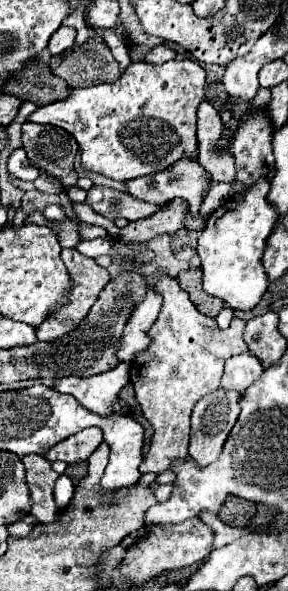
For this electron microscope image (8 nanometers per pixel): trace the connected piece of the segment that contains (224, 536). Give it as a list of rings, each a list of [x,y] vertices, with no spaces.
[[[202,512],[200,518],[202,518],[204,524],[208,524],[208,526],[216,532],[214,548],[222,548],[222,546],[226,546],[226,544],[238,540],[240,536],[244,536],[244,534],[256,530],[256,528],[232,528],[232,526],[226,526],[226,524],[224,524],[216,514],[212,514],[212,512]]]

